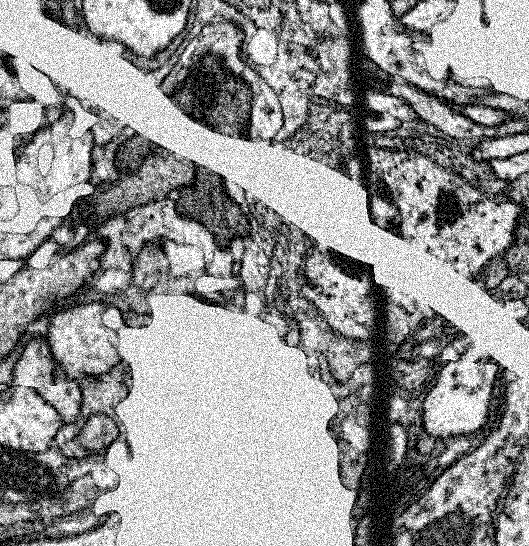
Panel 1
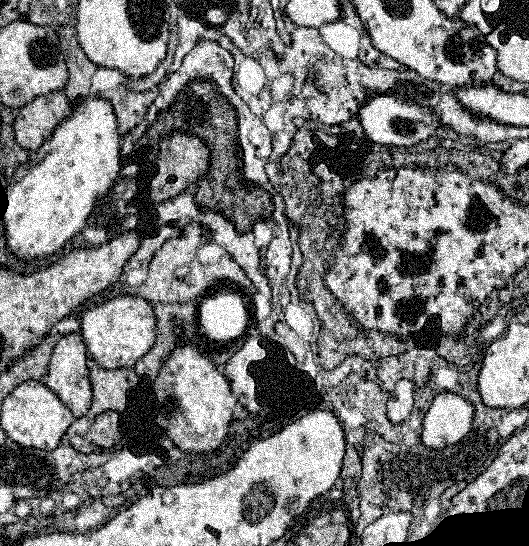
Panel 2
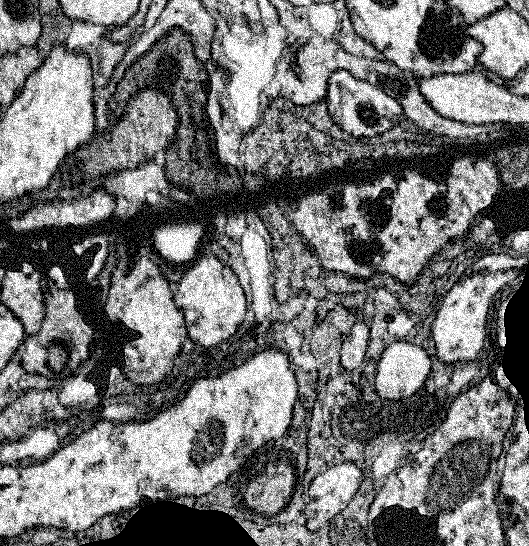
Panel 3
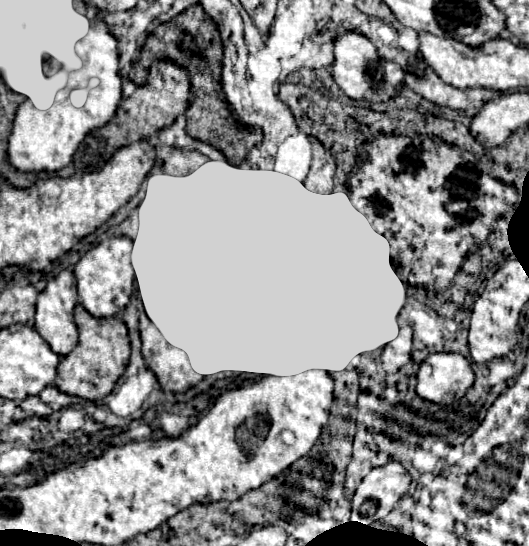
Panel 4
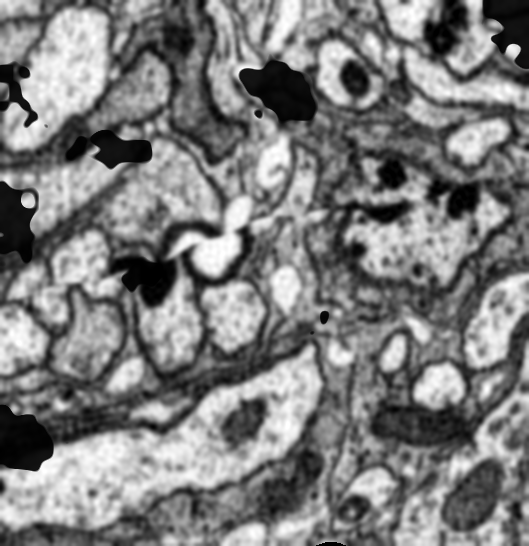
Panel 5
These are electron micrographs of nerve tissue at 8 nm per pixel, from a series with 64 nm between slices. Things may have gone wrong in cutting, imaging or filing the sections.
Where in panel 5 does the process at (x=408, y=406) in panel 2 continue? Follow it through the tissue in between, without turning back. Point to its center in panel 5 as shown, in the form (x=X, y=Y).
(x=392, y=358)

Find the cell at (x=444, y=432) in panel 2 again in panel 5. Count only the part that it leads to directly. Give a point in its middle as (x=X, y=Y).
(x=441, y=386)

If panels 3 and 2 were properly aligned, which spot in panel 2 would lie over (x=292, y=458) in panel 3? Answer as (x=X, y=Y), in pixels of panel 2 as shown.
(x=348, y=506)

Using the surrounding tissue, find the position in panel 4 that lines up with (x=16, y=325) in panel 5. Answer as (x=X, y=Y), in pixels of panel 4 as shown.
(x=24, y=344)

